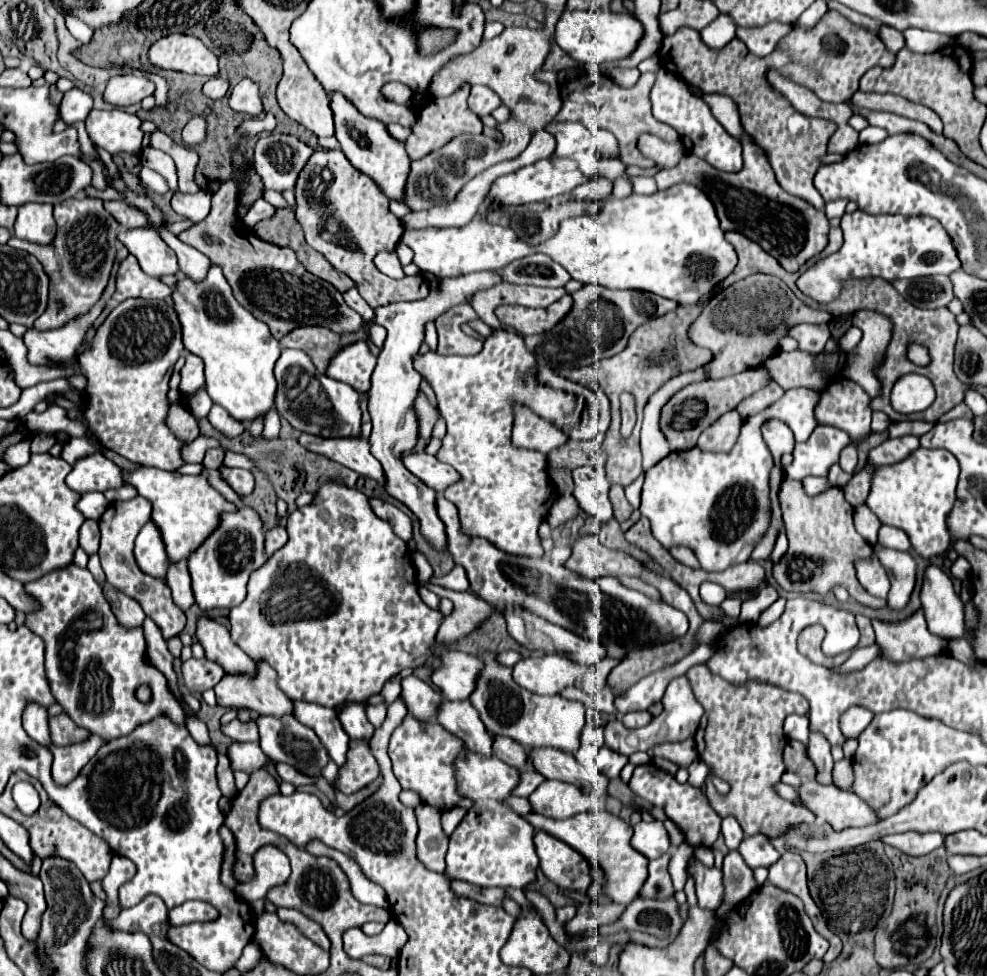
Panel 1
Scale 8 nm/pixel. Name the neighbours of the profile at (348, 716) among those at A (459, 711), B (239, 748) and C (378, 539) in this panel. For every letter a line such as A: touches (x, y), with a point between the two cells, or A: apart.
A: apart
B: apart
C: touches (351, 700)

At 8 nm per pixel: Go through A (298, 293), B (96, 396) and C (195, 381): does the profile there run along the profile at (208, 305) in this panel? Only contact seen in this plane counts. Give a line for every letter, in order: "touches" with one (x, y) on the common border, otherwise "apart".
A: touches (243, 305)
B: touches (180, 328)
C: touches (203, 365)

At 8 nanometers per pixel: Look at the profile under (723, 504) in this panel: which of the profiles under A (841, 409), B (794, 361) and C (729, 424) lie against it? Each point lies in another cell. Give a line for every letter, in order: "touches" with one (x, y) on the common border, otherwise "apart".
A: touches (814, 409)
B: touches (803, 387)
C: touches (722, 451)

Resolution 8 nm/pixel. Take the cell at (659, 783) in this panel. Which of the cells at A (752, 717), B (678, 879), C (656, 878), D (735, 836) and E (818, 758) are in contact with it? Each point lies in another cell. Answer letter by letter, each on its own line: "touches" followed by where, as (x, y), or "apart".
A: touches (711, 805)
B: touches (689, 844)
C: apart
D: touches (720, 825)
E: apart

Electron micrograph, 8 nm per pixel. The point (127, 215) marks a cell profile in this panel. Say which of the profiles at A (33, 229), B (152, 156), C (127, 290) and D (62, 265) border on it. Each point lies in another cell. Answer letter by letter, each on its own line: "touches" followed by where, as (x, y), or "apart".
A: apart
B: apart
C: apart
D: touches (111, 214)

